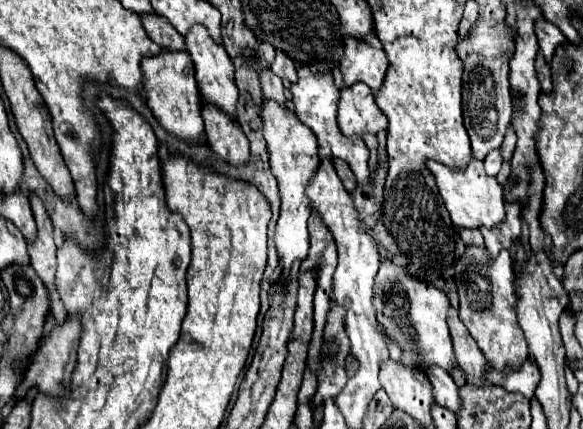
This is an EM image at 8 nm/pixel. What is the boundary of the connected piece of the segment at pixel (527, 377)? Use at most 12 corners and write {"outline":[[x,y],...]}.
{"outline":[[531,360],[505,382],[489,368],[489,382],[527,398],[535,394],[539,370]]}

